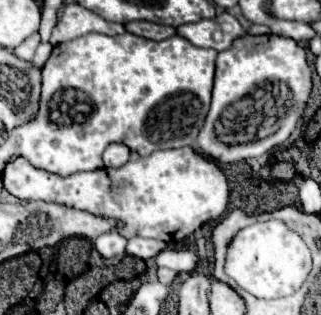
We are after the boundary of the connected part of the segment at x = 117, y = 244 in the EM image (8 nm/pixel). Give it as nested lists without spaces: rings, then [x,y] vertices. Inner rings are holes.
[[[115,232],[111,234],[101,234],[95,240],[95,248],[103,258],[113,258],[113,256],[123,256],[125,254],[125,244],[127,240]]]

